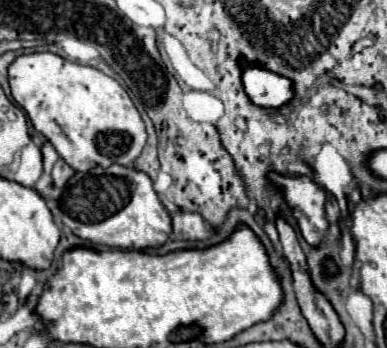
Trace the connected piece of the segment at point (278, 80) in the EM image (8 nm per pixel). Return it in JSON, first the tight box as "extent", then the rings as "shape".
{"extent":[242,64,294,108],"shape":[[[244,64],[242,84],[250,100],[266,108],[278,108],[294,96],[292,82],[288,78],[282,78],[264,68],[250,68]]]}

